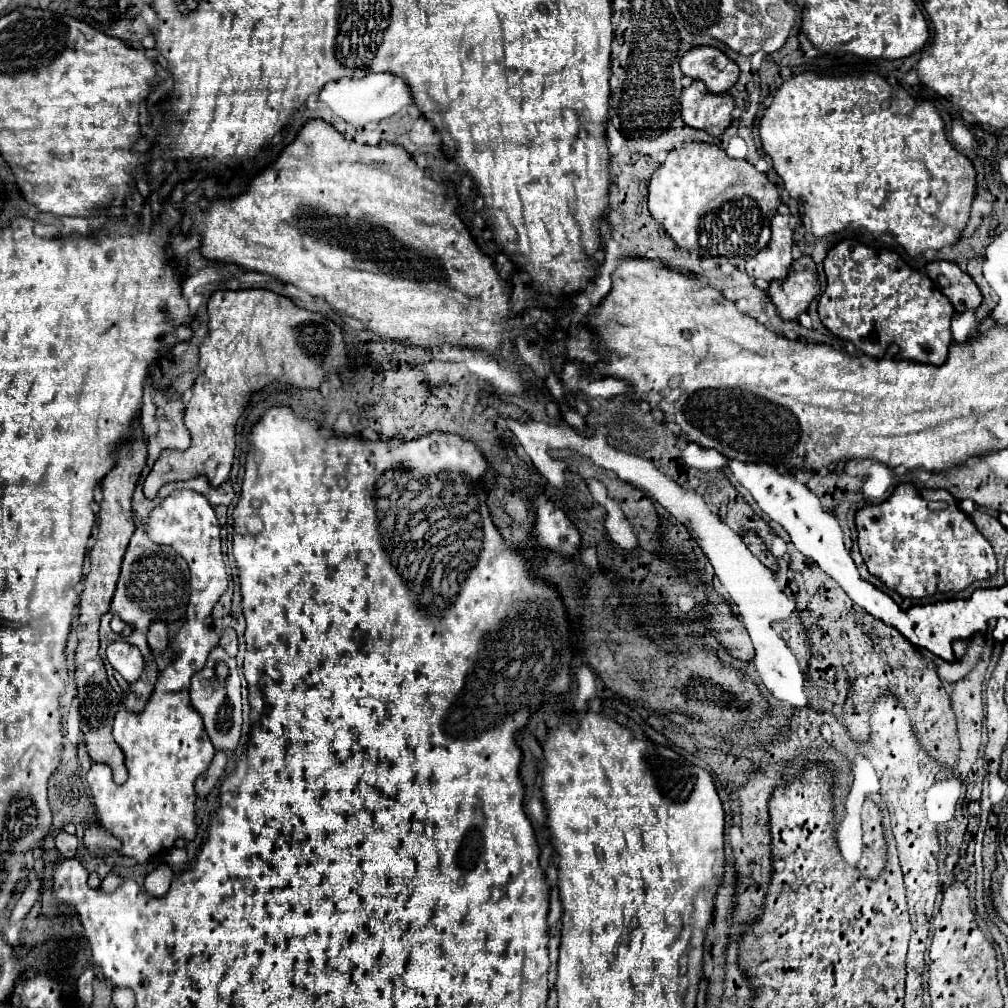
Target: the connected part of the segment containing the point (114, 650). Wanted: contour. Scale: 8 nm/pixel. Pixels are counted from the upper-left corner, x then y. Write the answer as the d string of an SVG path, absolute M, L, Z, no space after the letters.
M117 641L109 644L107 660L115 672L123 676L125 682L135 682L142 673L142 654L137 646Z

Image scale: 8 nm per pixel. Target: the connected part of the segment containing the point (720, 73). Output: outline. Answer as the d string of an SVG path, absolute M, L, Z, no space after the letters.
M695 46L681 58L681 72L693 80L705 82L707 90L721 94L739 78L739 66L721 50L711 46Z

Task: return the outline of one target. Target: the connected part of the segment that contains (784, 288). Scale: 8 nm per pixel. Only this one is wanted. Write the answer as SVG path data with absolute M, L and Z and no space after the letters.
M801 256L793 262L787 280L771 282L767 294L775 304L779 318L797 320L797 316L809 308L819 290L821 286L815 262L809 256Z

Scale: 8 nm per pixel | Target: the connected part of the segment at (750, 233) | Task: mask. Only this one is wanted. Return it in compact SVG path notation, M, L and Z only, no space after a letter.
M689 142L689 144L683 144L683 146L677 148L677 150L671 150L669 156L667 156L667 160L665 160L665 164L661 164L661 166L655 170L655 174L651 176L651 180L649 180L649 212L651 212L651 216L653 216L659 224L665 226L667 234L675 240L677 246L681 246L681 248L685 248L685 250L689 250L689 252L695 252L695 254L701 256L701 258L709 258L709 256L727 256L727 258L745 258L745 260L753 258L761 248L767 246L767 242L769 242L769 238L771 238L771 228L769 228L769 224L771 224L771 218L777 214L777 206L779 206L779 204L781 204L779 192L777 192L777 188L767 180L765 174L757 172L755 166L749 164L747 160L729 158L721 148L717 148L717 146L713 146L713 144Z

